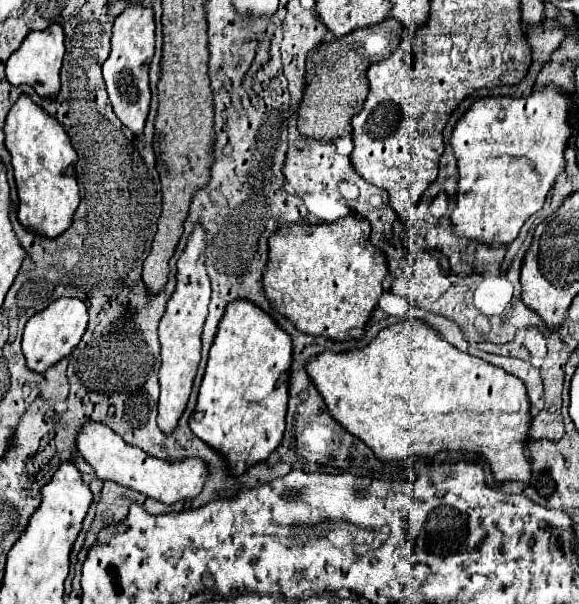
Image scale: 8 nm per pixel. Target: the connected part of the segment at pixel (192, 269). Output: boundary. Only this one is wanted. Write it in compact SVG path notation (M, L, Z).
M197 227L183 251L181 259L177 261L177 287L173 297L167 303L165 315L159 323L159 341L161 341L161 369L159 369L159 415L157 425L165 435L171 435L187 407L193 379L201 361L201 333L207 317L207 305L211 297L211 283L205 271L205 237L203 227Z

